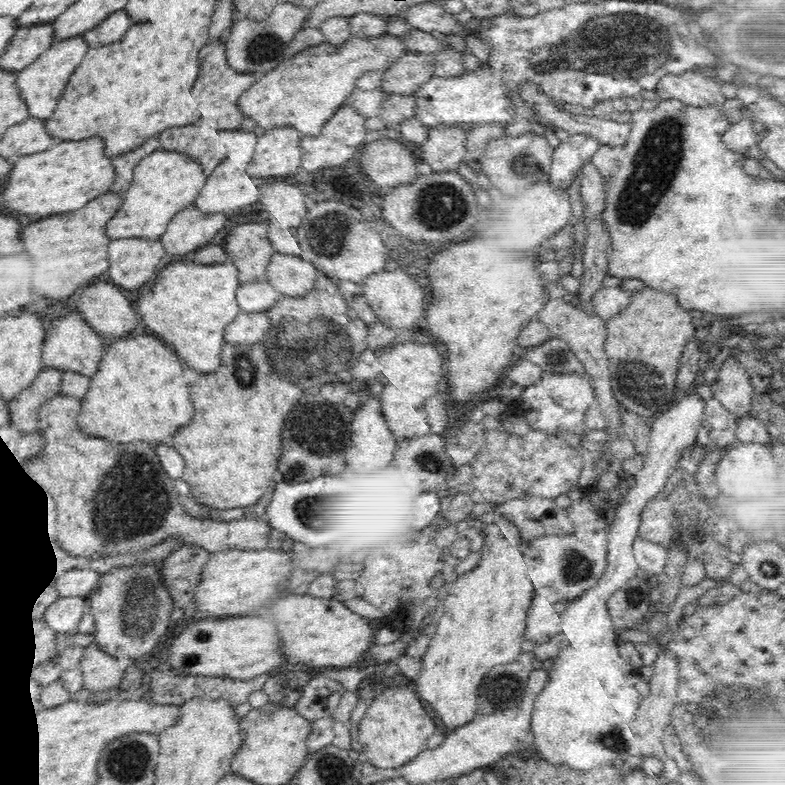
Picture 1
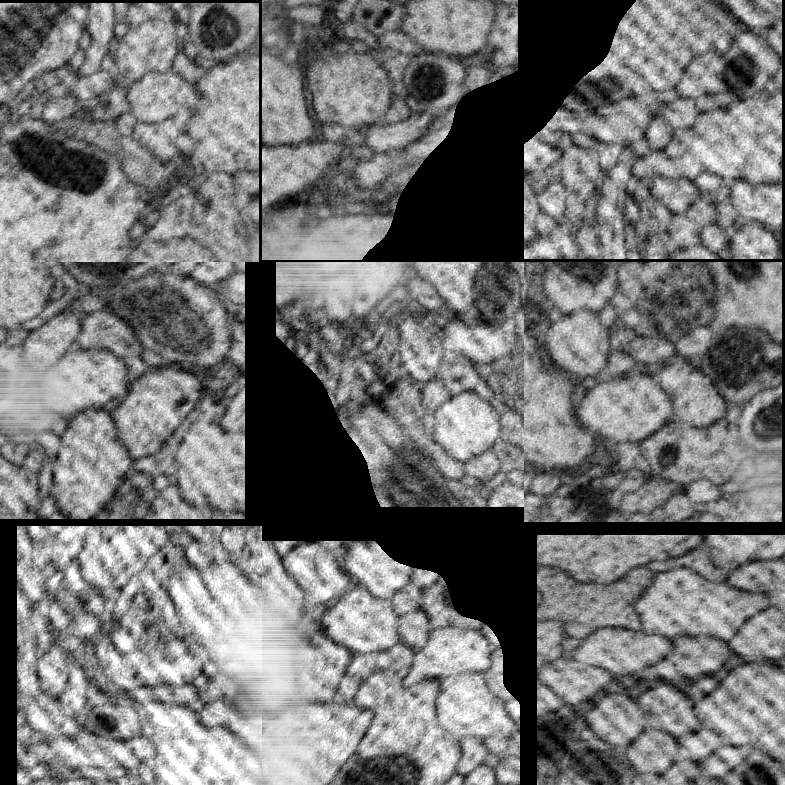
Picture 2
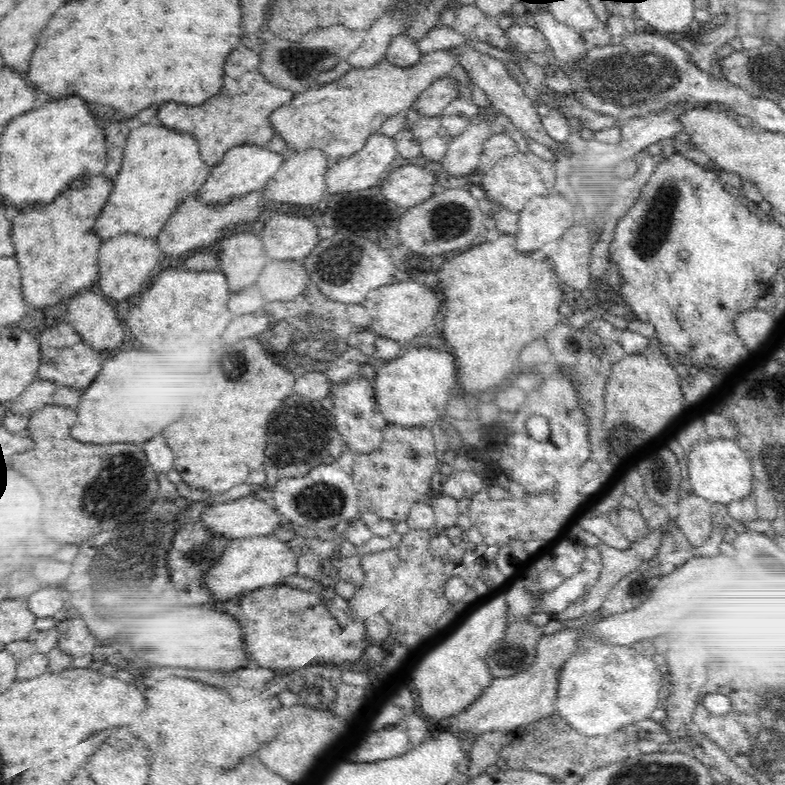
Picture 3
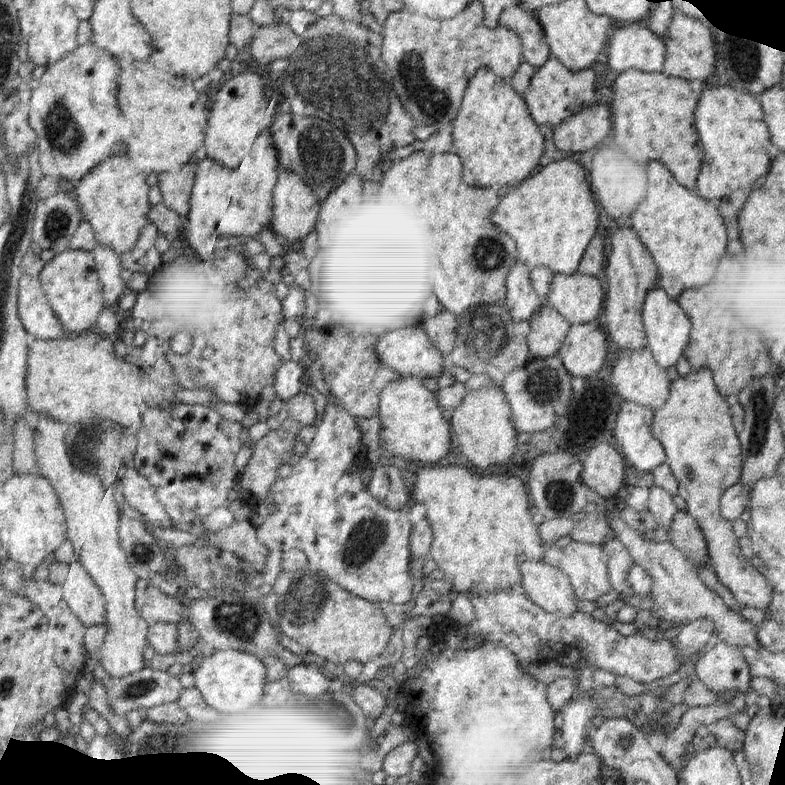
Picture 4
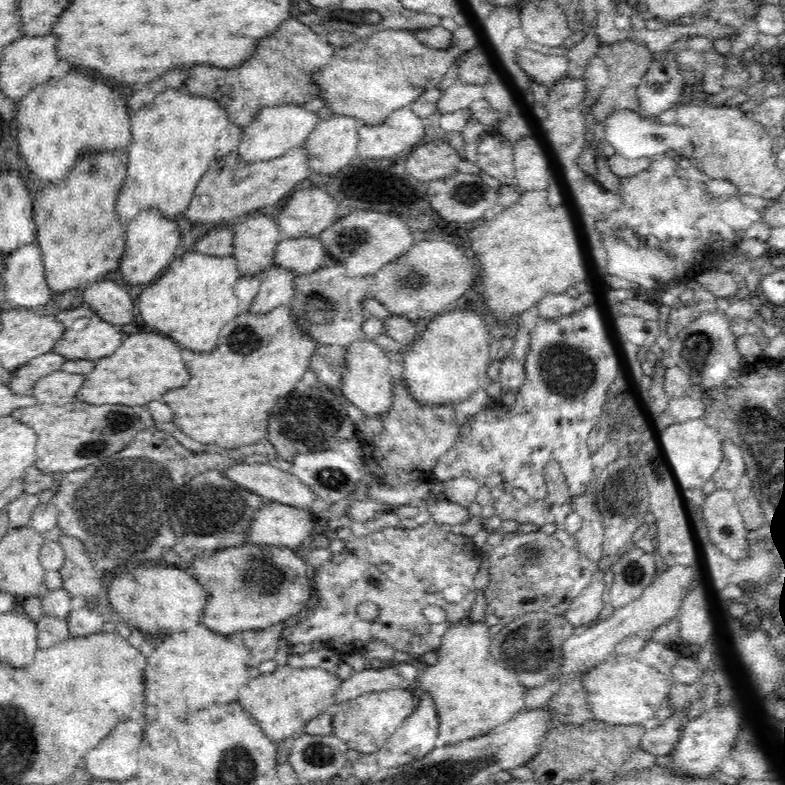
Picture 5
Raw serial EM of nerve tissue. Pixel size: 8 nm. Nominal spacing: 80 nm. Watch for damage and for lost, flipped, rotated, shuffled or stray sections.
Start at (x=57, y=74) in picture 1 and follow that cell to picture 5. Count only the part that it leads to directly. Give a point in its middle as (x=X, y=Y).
(x=41, y=0)

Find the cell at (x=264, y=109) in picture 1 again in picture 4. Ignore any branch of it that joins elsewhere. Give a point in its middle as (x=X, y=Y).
(x=695, y=430)

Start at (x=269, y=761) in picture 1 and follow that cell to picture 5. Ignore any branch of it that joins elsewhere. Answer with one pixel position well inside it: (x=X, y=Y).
(x=281, y=704)

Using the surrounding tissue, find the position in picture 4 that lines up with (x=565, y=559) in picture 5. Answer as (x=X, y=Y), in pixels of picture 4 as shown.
(x=194, y=491)

